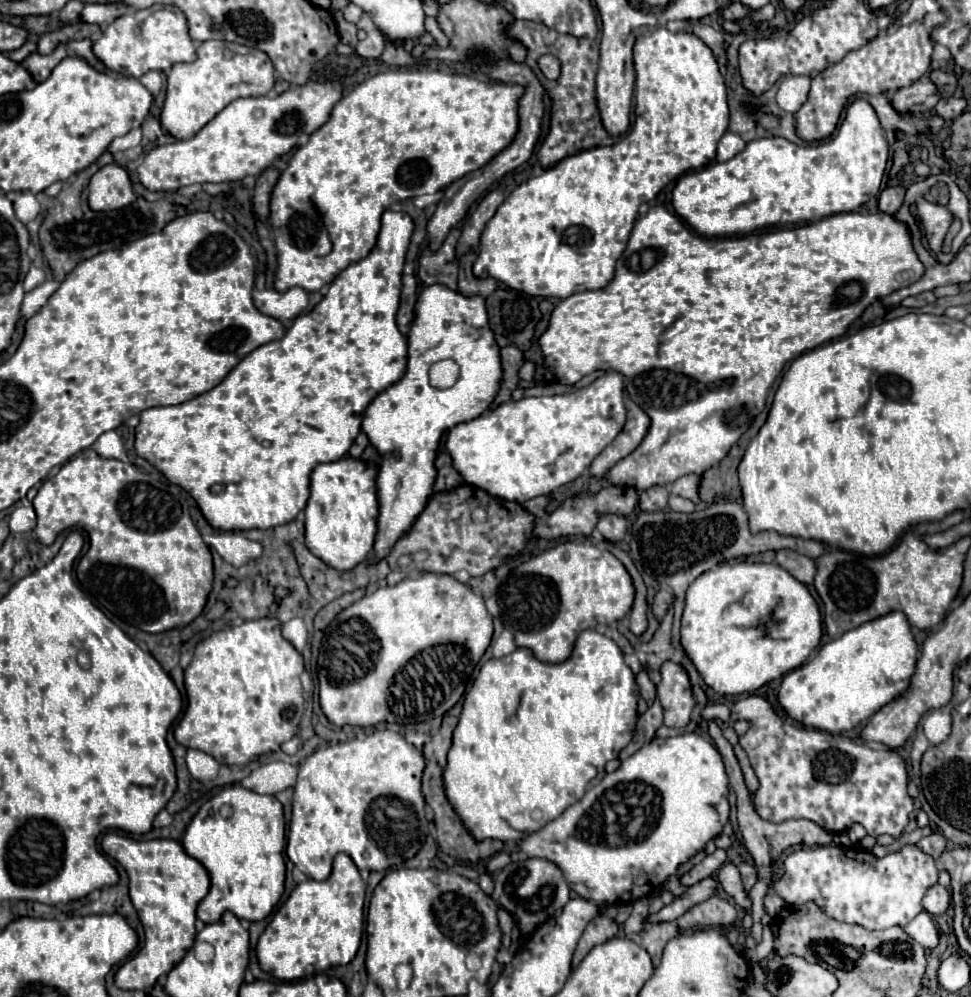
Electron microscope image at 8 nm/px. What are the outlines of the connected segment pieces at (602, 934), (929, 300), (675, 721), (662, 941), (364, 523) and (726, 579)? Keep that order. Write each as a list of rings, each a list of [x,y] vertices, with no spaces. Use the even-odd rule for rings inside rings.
[[[602,914],[596,916],[596,918],[586,926],[586,930],[584,930],[584,934],[582,934],[582,938],[580,938],[578,946],[576,946],[576,952],[574,952],[574,958],[572,958],[572,968],[576,968],[576,966],[582,962],[582,958],[584,958],[594,946],[598,946],[598,944],[614,938],[616,932],[618,932],[618,924],[616,924],[614,920],[610,920],[610,918],[602,916]]]
[[[922,292],[922,294],[918,294],[918,296],[904,298],[904,300],[902,300],[902,306],[906,306],[906,308],[922,308],[922,306],[934,304],[934,302],[936,302],[934,292]]]
[[[664,662],[660,672],[662,680],[658,684],[658,700],[664,708],[664,724],[670,728],[684,728],[696,706],[688,674],[674,662]]]
[[[658,922],[642,932],[642,946],[652,956],[652,962],[656,968],[662,958],[662,950],[664,950],[666,942],[670,942],[670,938],[674,938],[678,934],[680,934],[680,930],[674,922]]]
[[[342,458],[318,464],[310,476],[310,500],[306,514],[306,546],[308,550],[336,570],[352,570],[374,550],[378,534],[378,466],[356,458]]]
[[[776,562],[726,564],[700,574],[686,590],[686,606],[680,628],[682,648],[694,662],[706,686],[710,686],[718,694],[736,696],[744,692],[754,692],[766,682],[772,682],[782,674],[802,666],[818,648],[820,638],[822,620],[816,600],[802,582],[798,582],[790,572],[782,570],[782,566],[778,566]],[[750,628],[764,630],[764,638],[748,638]]]

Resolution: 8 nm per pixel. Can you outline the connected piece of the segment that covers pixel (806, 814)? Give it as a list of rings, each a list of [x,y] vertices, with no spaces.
[[[756,694],[738,700],[732,706],[732,718],[752,722],[750,730],[740,736],[740,746],[746,750],[750,764],[760,780],[760,788],[754,792],[752,804],[762,820],[784,822],[792,818],[806,818],[832,834],[844,832],[844,828],[850,828],[854,822],[858,822],[870,836],[890,834],[894,838],[898,838],[908,826],[908,816],[914,810],[914,802],[906,792],[906,764],[896,750],[886,746],[868,748],[866,744],[854,742],[840,734],[796,726],[788,720],[782,720],[770,702]]]

